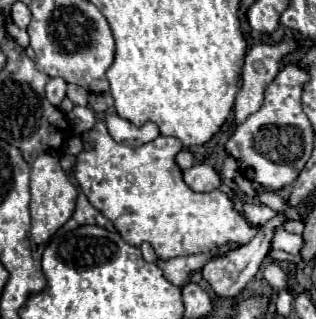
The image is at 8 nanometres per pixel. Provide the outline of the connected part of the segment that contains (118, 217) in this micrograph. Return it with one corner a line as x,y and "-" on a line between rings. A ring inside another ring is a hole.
98,120
88,134
94,140
94,148
78,154
74,176
90,204
114,224
128,244
140,246
142,242
150,242
158,258
168,260
210,252
228,242
244,246
256,236
258,228
234,210
232,200
224,192
212,190
200,194
186,186
182,170
174,162
182,150
178,138
158,136
148,144
132,148
114,142
104,120

